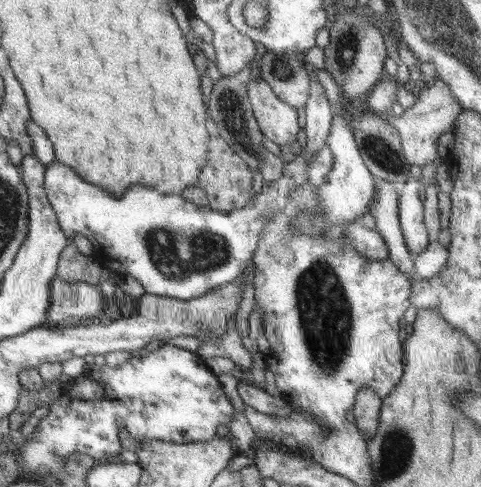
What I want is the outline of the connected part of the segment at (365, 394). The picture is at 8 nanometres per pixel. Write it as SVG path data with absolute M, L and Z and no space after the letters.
M360 388L352 408L356 417L355 426L369 440L379 428L379 415L383 399L372 388Z

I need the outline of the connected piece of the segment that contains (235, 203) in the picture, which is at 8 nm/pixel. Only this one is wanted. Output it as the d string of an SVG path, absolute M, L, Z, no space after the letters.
M215 134L210 138L210 150L208 150L207 164L200 170L198 187L208 196L208 206L222 212L232 212L248 206L250 202L250 190L252 190L252 176L254 171L250 170L248 164L235 154L232 147L226 144L222 137Z

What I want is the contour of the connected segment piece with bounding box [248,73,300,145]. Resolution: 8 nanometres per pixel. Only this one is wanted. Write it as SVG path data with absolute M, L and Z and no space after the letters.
M261 73L249 79L248 96L260 130L268 140L277 145L292 144L298 140L298 112L275 95Z

